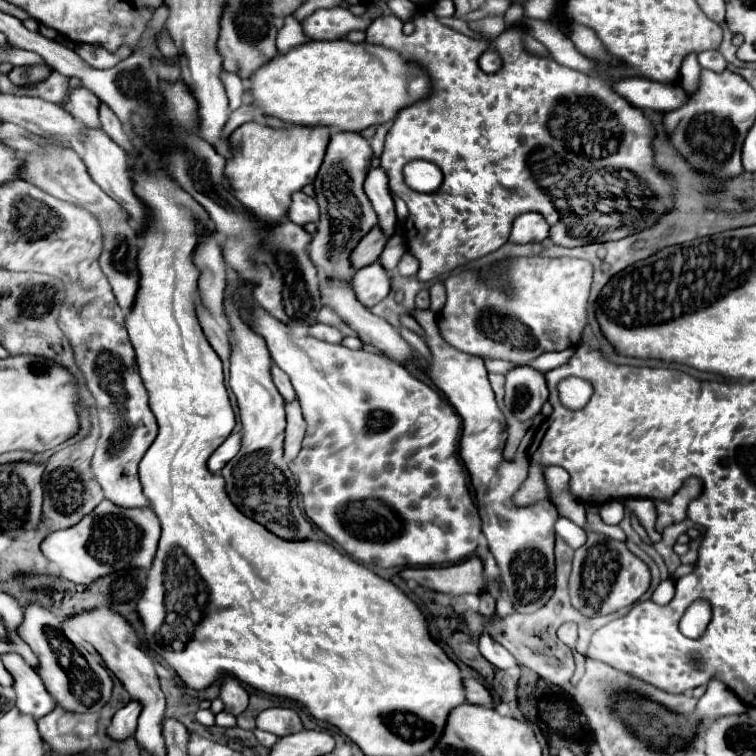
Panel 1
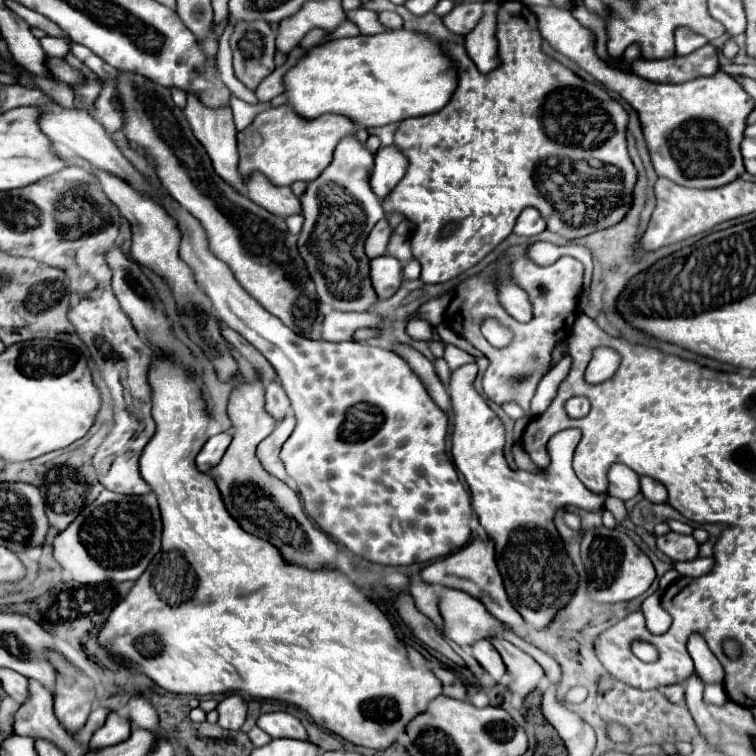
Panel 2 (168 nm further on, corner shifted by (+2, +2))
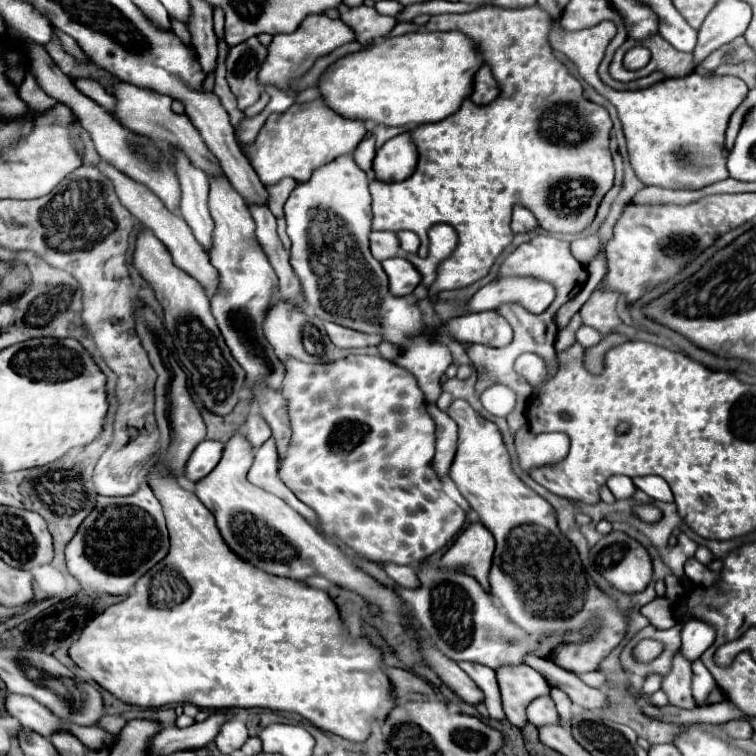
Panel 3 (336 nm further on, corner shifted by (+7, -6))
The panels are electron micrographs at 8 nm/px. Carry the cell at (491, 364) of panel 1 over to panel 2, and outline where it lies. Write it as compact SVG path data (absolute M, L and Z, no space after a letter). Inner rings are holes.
M451 343L447 345L443 359L449 363L449 369L451 369L451 371L465 365L465 363L473 363L473 361L475 361L475 357L473 357L471 353L467 353L467 351L459 349L457 345L451 345Z

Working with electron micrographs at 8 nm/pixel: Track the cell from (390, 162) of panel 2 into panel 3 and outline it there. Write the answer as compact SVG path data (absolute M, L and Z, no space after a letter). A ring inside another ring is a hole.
M410 133L396 135L386 141L374 157L374 173L382 181L402 181L414 173L418 163L418 149Z

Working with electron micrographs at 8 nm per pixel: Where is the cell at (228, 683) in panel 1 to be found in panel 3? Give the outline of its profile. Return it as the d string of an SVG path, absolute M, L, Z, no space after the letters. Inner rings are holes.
M232 715L224 725L222 725L222 731L218 733L218 739L214 741L216 747L224 753L224 755L230 755L232 751L238 751L248 739L248 729L244 725L244 721L236 715Z

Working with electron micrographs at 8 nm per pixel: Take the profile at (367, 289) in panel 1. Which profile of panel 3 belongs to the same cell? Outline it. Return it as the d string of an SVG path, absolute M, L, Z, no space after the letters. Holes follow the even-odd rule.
M392 257L382 261L382 267L386 267L386 273L390 275L390 293L392 295L410 295L416 285L422 281L422 275L418 269L404 257Z

